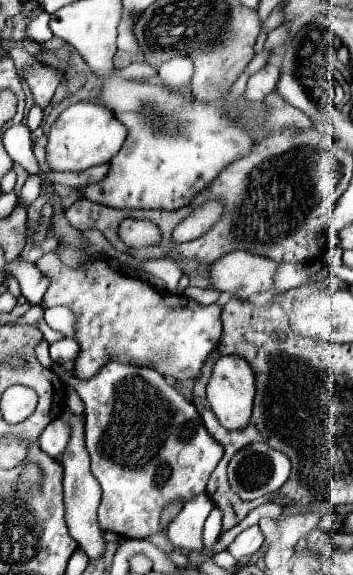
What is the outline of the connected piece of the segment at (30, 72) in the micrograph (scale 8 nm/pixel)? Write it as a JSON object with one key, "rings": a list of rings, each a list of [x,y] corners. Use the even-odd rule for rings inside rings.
{"rings":[[[39,61],[25,67],[25,81],[29,83],[33,99],[41,109],[49,105],[57,85],[59,85],[59,75],[61,75],[61,71],[57,71],[53,67],[45,67]]]}

